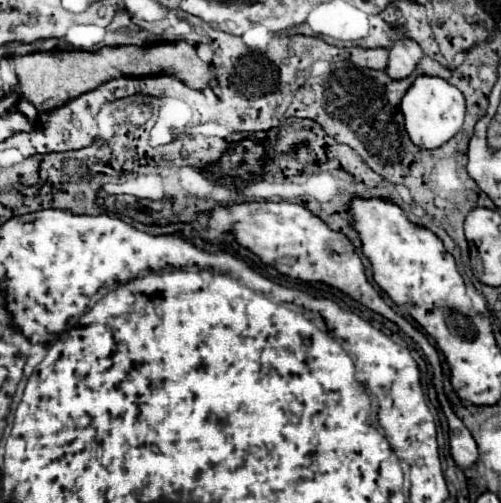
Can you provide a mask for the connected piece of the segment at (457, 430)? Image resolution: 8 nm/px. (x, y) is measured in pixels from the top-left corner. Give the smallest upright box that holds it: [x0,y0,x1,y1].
[208,201,478,469]

